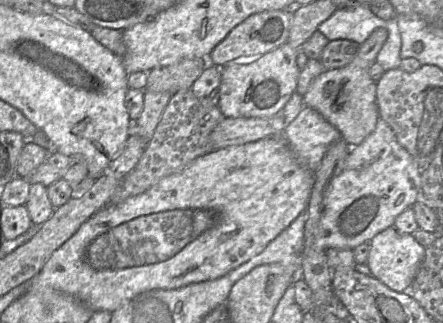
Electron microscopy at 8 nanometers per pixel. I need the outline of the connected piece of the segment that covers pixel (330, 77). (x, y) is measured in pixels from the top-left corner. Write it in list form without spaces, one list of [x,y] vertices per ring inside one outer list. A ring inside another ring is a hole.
[[[377,28],[359,46],[354,59],[346,66],[324,70],[311,83],[303,95],[304,105],[319,112],[341,134],[350,145],[360,144],[375,128],[379,118],[376,102],[376,82],[371,78],[369,69],[388,36],[384,28]]]

